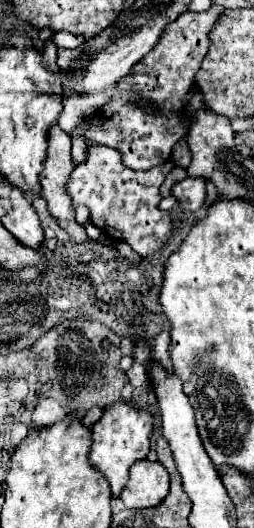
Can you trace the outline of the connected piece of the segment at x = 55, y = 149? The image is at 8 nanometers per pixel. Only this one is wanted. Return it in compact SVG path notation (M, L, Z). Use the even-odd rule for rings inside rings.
M54 126L50 130L50 148L48 148L48 156L46 156L46 168L42 170L42 198L46 198L48 202L48 212L56 218L58 226L64 228L68 232L68 236L72 238L74 244L82 244L88 240L86 236L86 230L82 224L76 222L74 218L74 208L72 208L72 198L70 194L66 192L66 184L68 184L68 178L70 178L70 172L74 170L74 164L72 164L72 156L70 156L70 136L60 130L60 126Z

